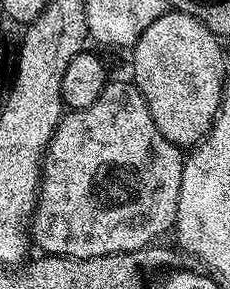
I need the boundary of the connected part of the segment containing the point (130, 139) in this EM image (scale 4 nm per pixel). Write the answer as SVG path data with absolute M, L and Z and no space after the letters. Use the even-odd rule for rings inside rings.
M113 79L98 94L98 102L85 108L69 111L61 116L60 124L52 135L52 141L48 144L48 151L44 153L44 167L40 178L40 195L36 201L36 210L30 221L30 240L41 249L41 253L50 256L65 256L75 260L86 258L98 258L99 256L119 256L121 252L136 252L140 248L146 248L157 243L156 240L164 231L171 229L176 222L178 210L178 190L182 190L182 170L186 159L185 153L174 143L170 142L154 126L154 118L150 118L150 106L146 106L146 98L136 89L135 83L127 79Z

